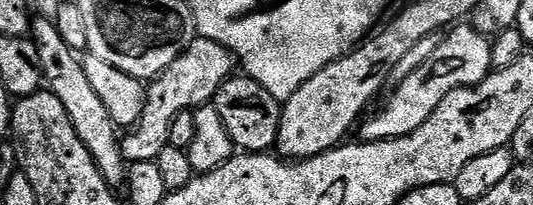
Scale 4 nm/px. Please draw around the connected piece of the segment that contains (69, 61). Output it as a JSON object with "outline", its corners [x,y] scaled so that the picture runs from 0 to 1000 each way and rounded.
{"outline":[[[69,78],[58,107],[56,180],[73,273],[81,410],[118,507],[129,580],[135,585],[144,668],[165,722],[174,785],[188,815],[197,883],[210,912],[231,907],[240,824],[235,805],[235,771],[229,756],[221,624],[208,566],[203,561],[203,541],[197,537],[195,502],[189,498],[188,473],[165,400],[152,283],[141,244],[135,244],[120,210],[111,141],[105,137],[96,88]]]}

